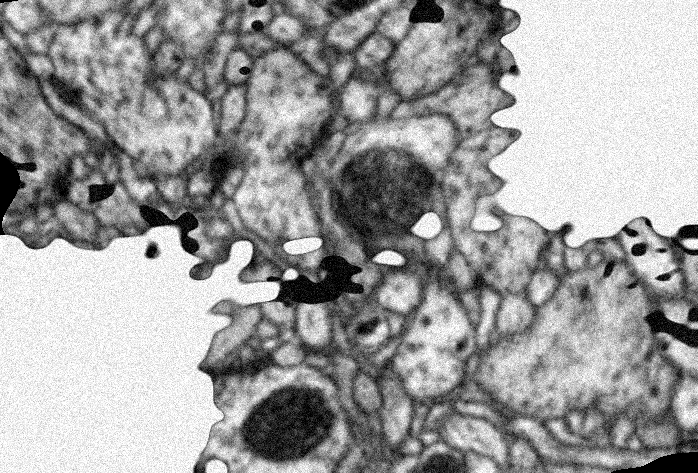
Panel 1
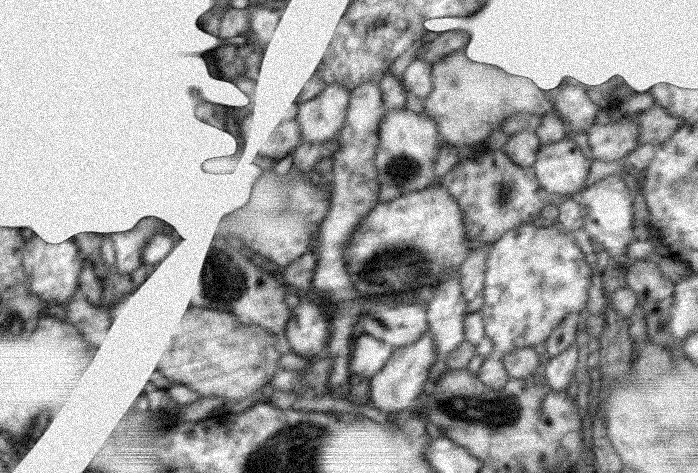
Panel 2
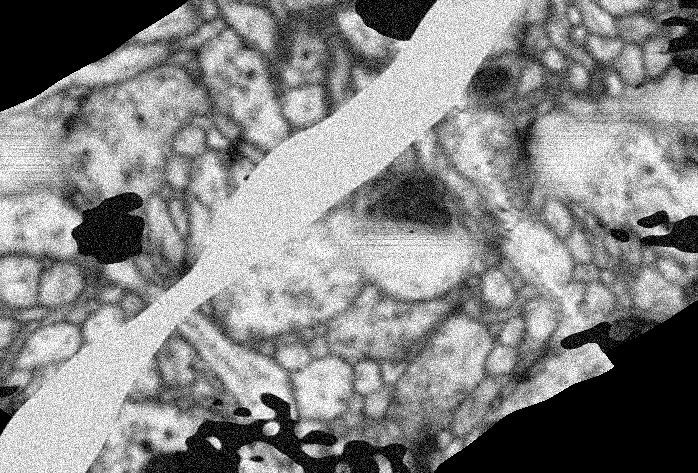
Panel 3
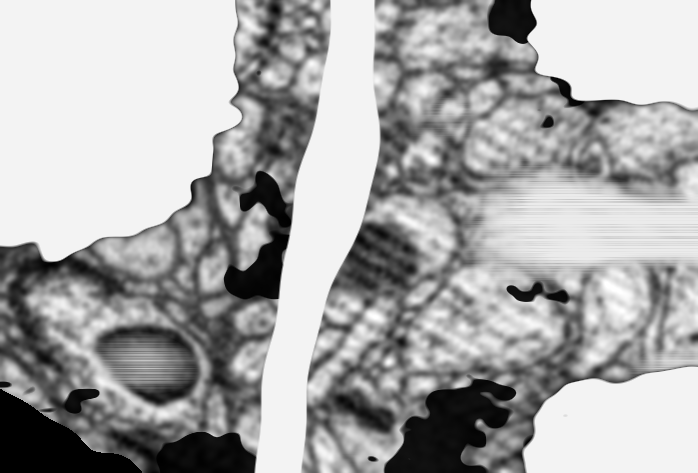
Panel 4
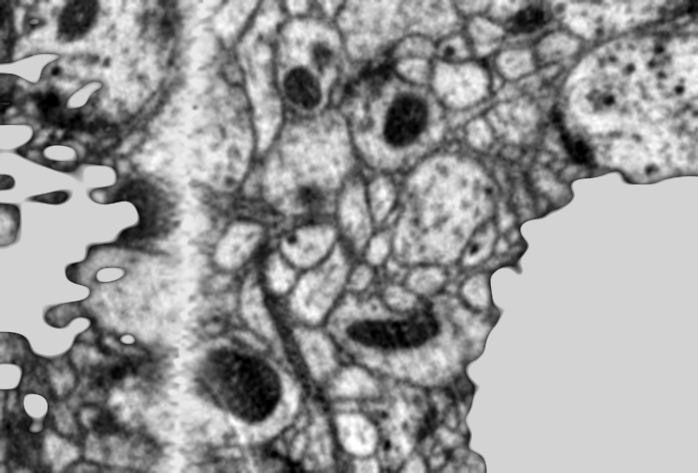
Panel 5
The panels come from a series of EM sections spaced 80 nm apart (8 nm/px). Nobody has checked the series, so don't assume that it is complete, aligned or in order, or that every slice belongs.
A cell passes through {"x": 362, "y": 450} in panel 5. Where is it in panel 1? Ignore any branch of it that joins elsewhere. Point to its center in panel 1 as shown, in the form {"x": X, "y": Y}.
{"x": 483, "y": 472}

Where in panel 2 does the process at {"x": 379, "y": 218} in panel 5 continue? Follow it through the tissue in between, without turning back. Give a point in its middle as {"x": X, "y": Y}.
{"x": 472, "y": 272}

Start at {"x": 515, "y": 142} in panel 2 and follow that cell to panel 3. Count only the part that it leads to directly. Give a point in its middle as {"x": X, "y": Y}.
{"x": 367, "y": 380}

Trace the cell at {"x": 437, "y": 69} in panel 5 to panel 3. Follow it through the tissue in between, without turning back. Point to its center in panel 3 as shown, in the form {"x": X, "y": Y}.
{"x": 321, "y": 390}

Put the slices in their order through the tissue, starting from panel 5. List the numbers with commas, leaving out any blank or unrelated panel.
5, 2, 4, 3, 1

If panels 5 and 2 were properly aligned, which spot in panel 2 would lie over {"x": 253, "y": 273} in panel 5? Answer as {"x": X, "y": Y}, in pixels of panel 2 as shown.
{"x": 337, "y": 350}

